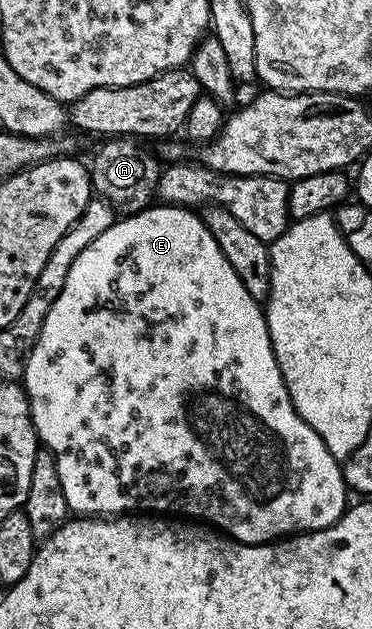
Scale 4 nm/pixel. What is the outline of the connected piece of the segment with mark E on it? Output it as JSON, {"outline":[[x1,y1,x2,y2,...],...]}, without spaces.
{"outline":[[149,206,143,208,141,212,133,212,117,219,110,226,110,230,106,230,106,234,98,234,98,238,94,238,94,242,90,242,90,246,86,246,86,250,82,250,82,254,78,254,78,258,74,258,74,266,70,266,70,274,66,274,66,286,62,286,62,294,58,294,54,306,50,306,50,314,44,316,42,330,30,350,28,361,24,367,22,387,28,396,36,439,56,459,58,479,62,482,62,494,66,494,69,513,80,518,111,518,121,514,132,514,137,510,144,514,179,514,181,517,203,522,223,532,225,536,237,540,239,544,275,542,293,534,317,532,338,522,338,518,350,504,350,499,348,500,350,489,344,482,344,469,341,461,336,460,334,454,330,454,330,450,326,450,326,442,322,442,322,438,318,438,318,434,314,434,314,430,310,430,310,426,306,426,306,422,302,422,298,410,294,410,294,406,290,402,290,394,286,390,284,379,278,370,278,362,274,358,268,323,264,317,261,301,250,298,250,290,246,290,246,286,242,286,242,278,238,278,238,274,234,274,234,266,230,266,230,262,226,262,226,254,222,254,222,250,218,250,218,242,214,242,214,234,210,234,210,230,199,215,195,216,195,211,181,206,156,207]]}

